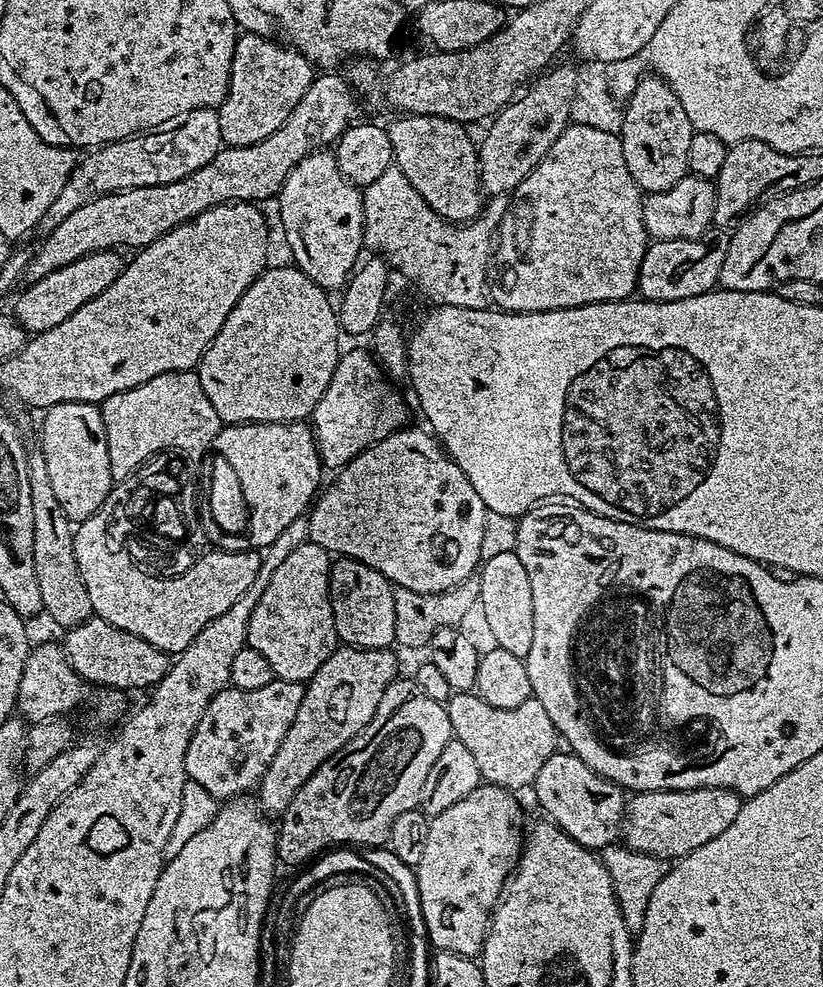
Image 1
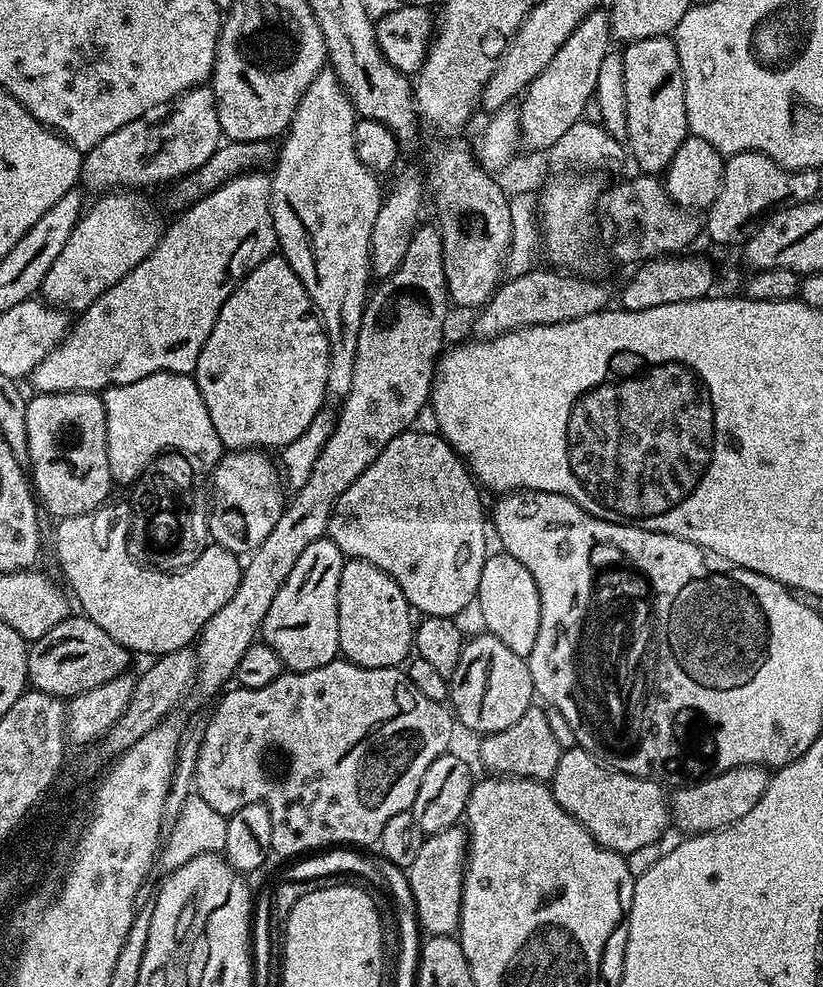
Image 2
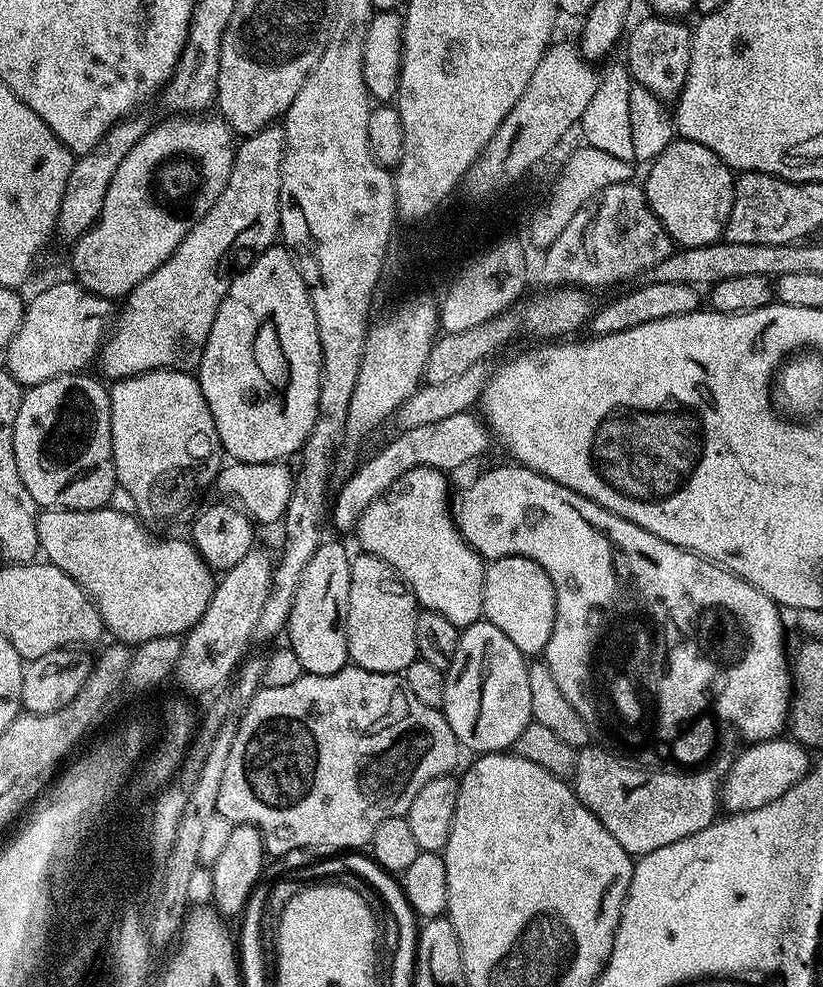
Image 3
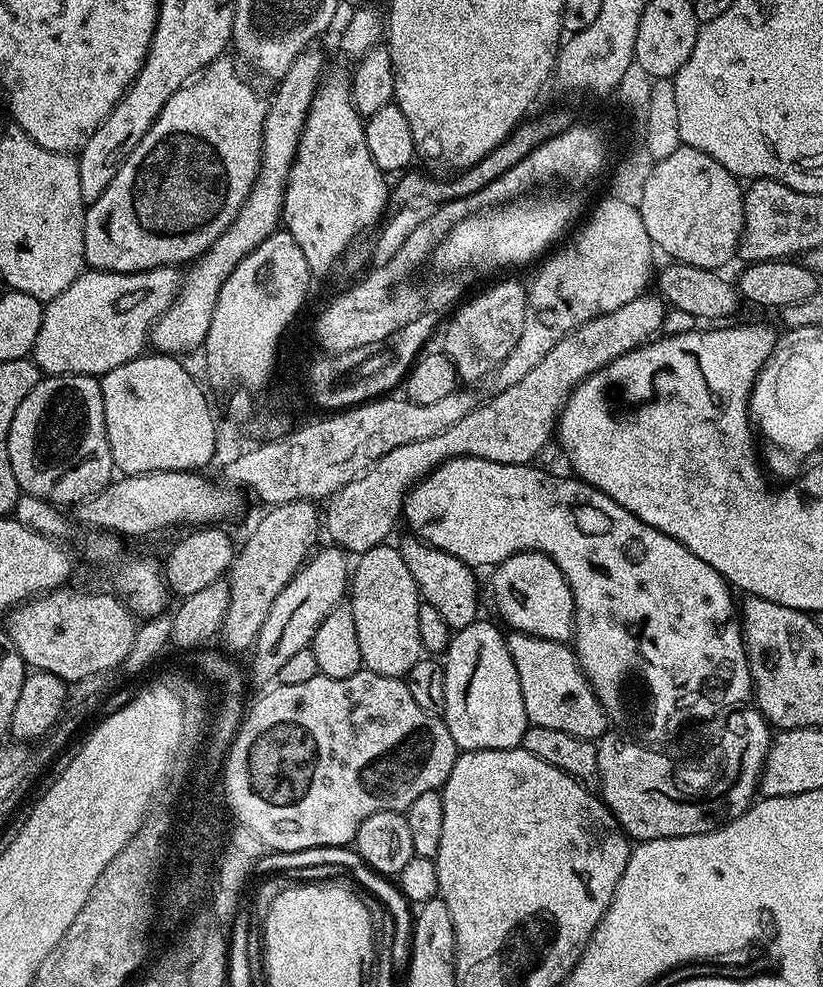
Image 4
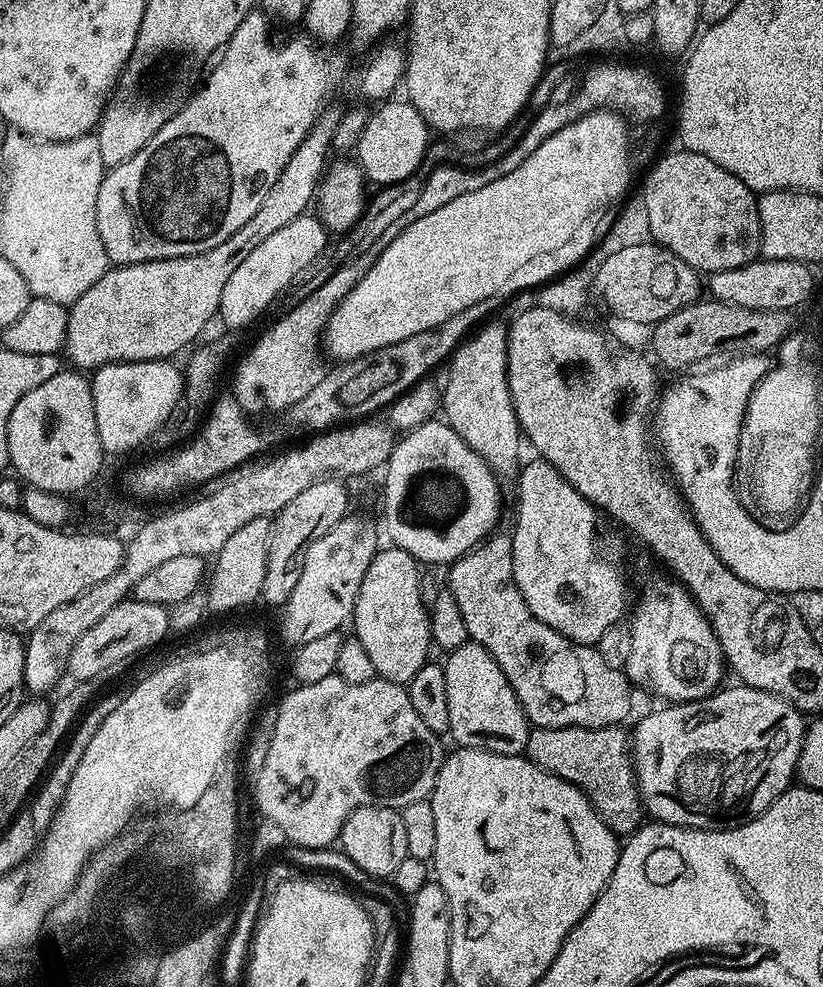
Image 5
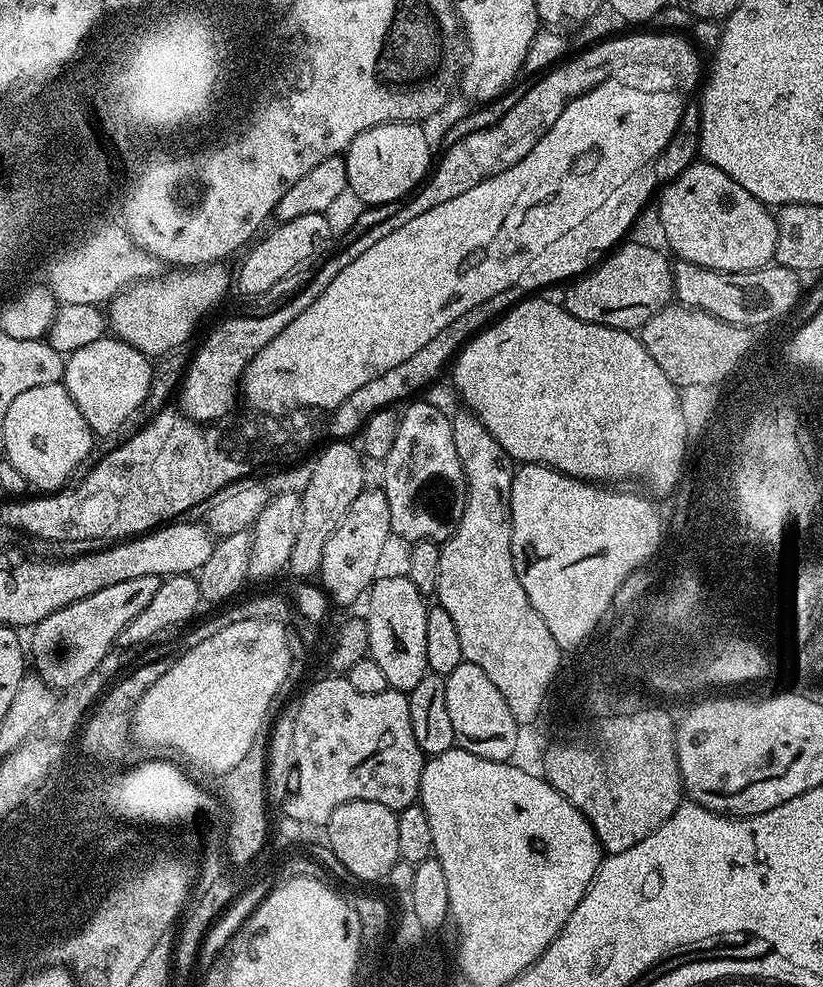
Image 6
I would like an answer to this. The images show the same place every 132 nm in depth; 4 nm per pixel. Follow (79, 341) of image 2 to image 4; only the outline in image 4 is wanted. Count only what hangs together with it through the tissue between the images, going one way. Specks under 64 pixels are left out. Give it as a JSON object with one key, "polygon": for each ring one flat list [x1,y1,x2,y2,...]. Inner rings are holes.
{"polygon":[[319,47,307,48,298,58,294,58,294,66,290,66,290,70,286,70,286,74,275,85,276,93,270,96,262,130,262,154,256,181,248,191,234,222,230,222,225,232,201,256,191,261,187,269,189,272,183,273,180,293,171,306,156,319,156,325,150,333,150,344,151,347,156,347,153,349,157,353,187,354,197,351,203,345,210,330,210,318,214,318,214,306,218,306,218,294,226,278,230,278,230,274,238,266,238,262,246,258,246,254,253,252,270,233,281,227,288,171,292,169,292,160,298,150,310,102,326,72,324,52]]}

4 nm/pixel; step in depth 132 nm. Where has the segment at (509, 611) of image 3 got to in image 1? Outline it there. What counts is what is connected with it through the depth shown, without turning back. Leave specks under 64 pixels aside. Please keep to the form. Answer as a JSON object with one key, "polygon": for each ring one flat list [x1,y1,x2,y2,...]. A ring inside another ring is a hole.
{"polygon":[[515,551,495,555,481,563,478,581,479,601,486,612,486,623,495,635,498,648,527,658,534,642,534,598,530,594,530,578,526,574,526,566,522,566]]}

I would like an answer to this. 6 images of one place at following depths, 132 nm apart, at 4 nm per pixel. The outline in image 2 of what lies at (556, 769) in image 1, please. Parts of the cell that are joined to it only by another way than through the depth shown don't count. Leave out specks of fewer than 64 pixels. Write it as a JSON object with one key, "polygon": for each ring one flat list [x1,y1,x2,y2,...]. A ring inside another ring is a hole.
{"polygon":[[577,746,561,751,558,770,554,770,550,787,558,806,574,817,603,848,609,848,612,852,627,854,642,846,650,846,661,839,659,836,667,830,668,824,670,828,670,800,666,792,664,796,664,788,656,778,616,772,608,765,601,764,585,748]]}

